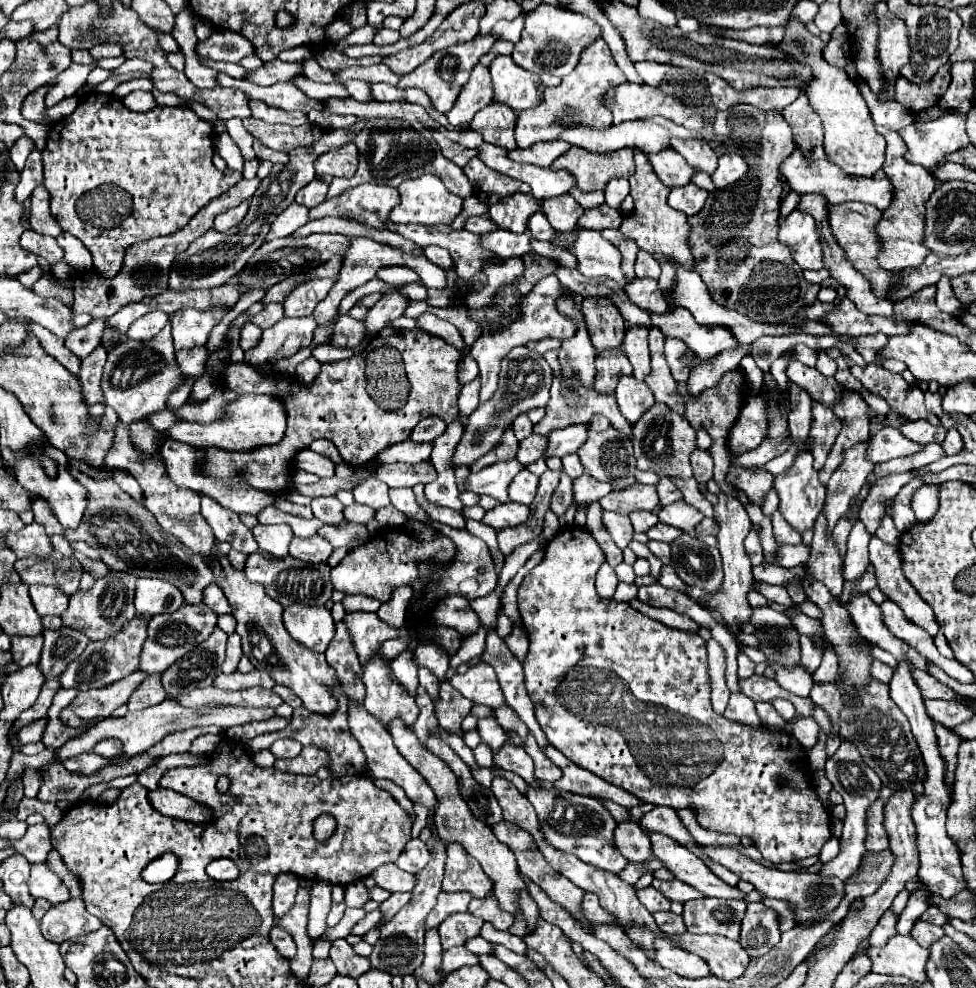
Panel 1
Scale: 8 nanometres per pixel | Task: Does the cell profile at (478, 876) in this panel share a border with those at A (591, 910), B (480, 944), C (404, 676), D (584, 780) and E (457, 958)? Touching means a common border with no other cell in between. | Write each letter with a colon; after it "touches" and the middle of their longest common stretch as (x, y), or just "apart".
A: apart
B: apart
C: apart
D: apart
E: apart

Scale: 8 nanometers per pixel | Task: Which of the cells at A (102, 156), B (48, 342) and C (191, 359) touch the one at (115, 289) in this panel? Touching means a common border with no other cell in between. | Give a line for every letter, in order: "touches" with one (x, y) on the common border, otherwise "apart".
A: touches (162, 235)
B: apart
C: apart

